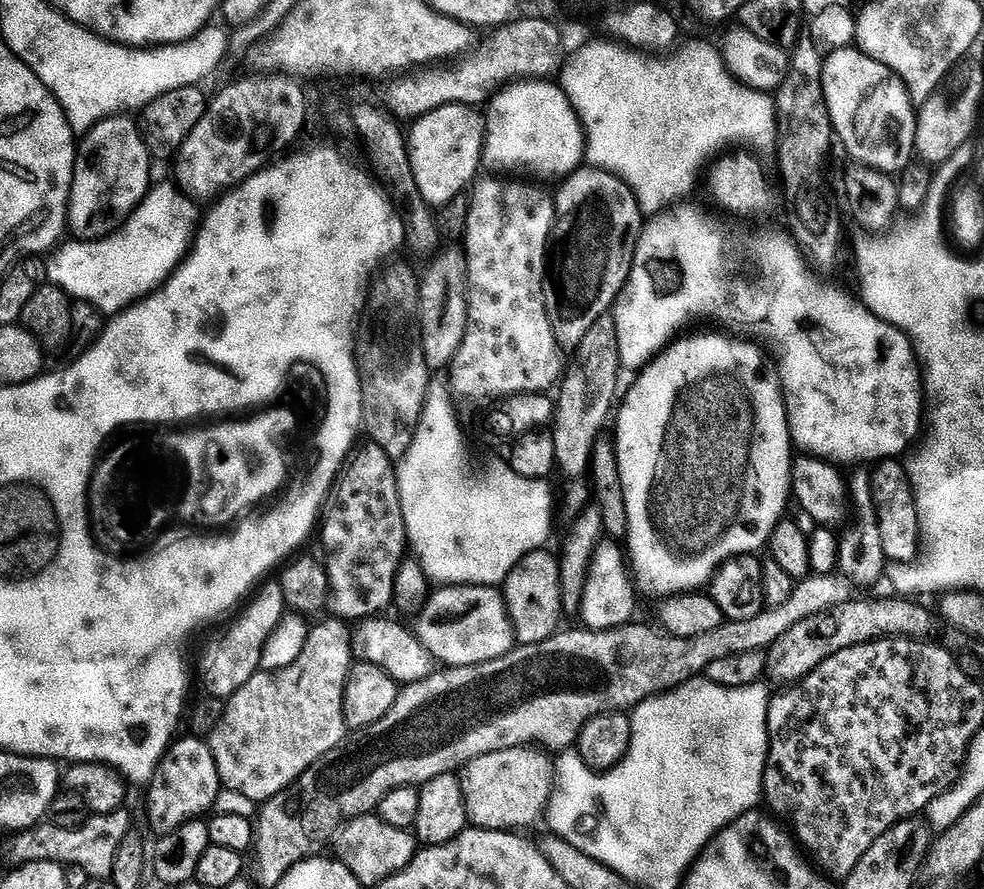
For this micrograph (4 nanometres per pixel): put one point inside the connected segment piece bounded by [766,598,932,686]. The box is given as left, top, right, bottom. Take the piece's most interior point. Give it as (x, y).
(805, 645)

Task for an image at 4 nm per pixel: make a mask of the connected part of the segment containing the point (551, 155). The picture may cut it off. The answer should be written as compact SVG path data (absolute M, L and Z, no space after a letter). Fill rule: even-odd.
M539 80L509 84L492 97L490 107L483 158L487 167L489 164L504 172L521 168L536 176L557 178L568 177L581 167L586 156L584 132L563 87Z

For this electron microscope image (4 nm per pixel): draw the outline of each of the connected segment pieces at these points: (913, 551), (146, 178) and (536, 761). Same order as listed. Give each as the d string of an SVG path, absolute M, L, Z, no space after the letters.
M885 458L879 461L870 473L878 531L881 535L882 549L885 550L885 558L892 564L910 564L922 552L922 517L916 504L909 469L905 465L903 468L900 463L899 459Z
M117 114L98 121L91 130L83 133L79 141L72 195L68 198L68 223L71 231L76 231L80 240L99 240L123 228L124 221L136 211L136 207L153 187L152 152L148 149L139 126L128 116L131 115Z
M536 746L498 750L476 756L464 765L462 783L468 819L475 827L490 830L524 830L545 819L556 773L549 753Z

